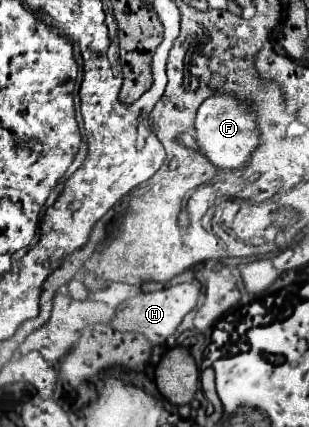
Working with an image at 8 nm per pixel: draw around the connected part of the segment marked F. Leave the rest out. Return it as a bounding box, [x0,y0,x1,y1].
[194,95,258,169]

